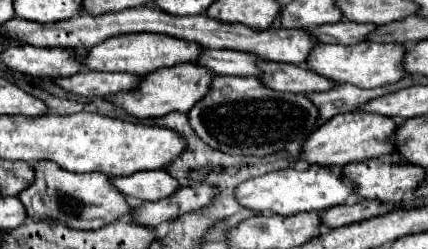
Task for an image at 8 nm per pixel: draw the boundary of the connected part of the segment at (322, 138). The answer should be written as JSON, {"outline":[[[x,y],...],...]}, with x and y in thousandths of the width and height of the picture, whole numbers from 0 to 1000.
{"outline":[[[811,450],[811,458],[787,458],[769,490],[750,498],[708,578],[703,602],[703,651],[713,659],[741,659],[741,667],[806,667],[820,651],[843,651],[862,635],[890,635],[900,618],[914,618],[923,586],[909,570],[914,538],[923,530],[928,498],[886,458],[862,458],[862,450]]]}

